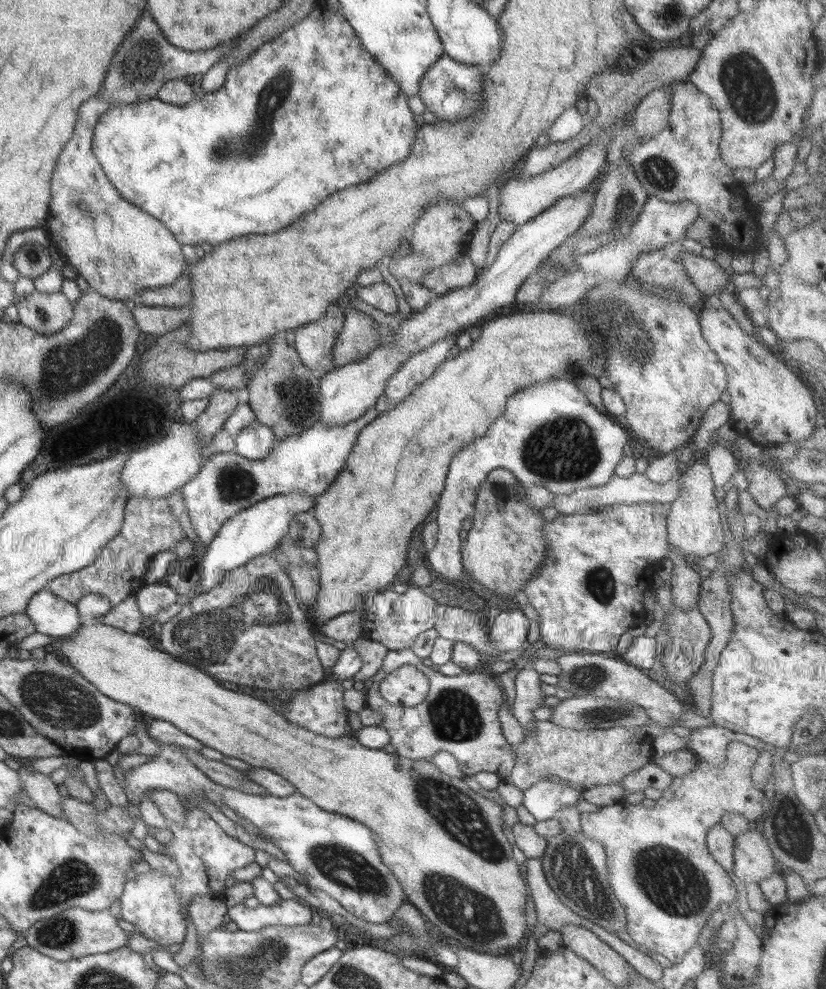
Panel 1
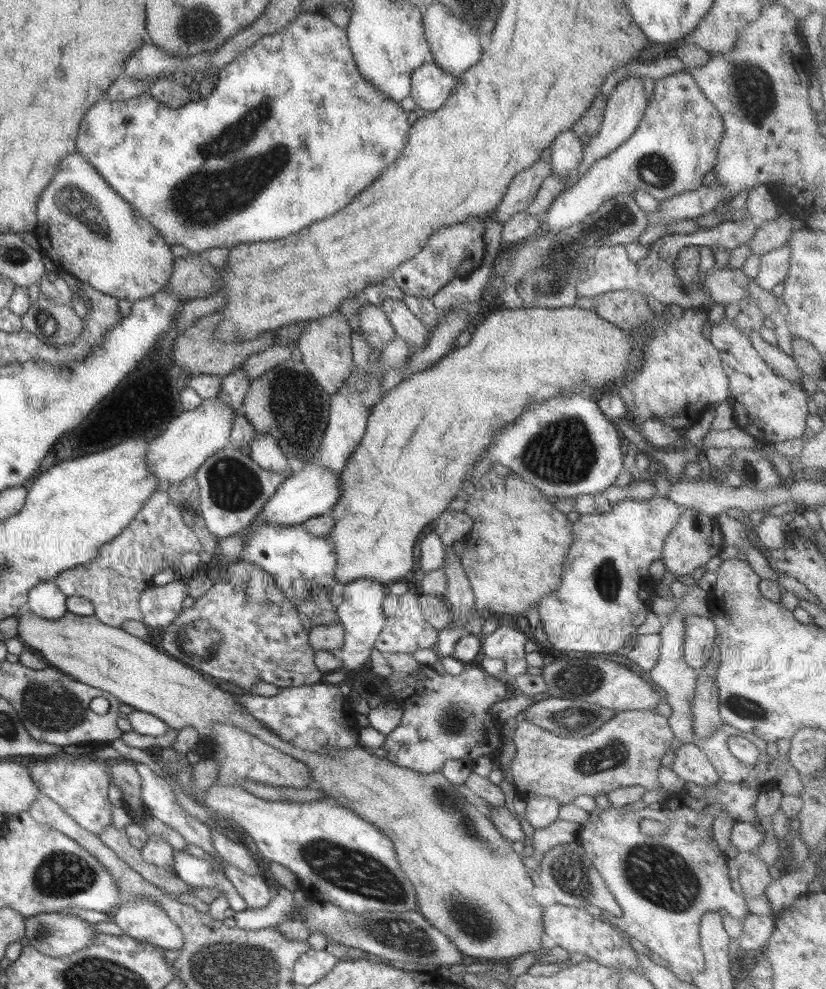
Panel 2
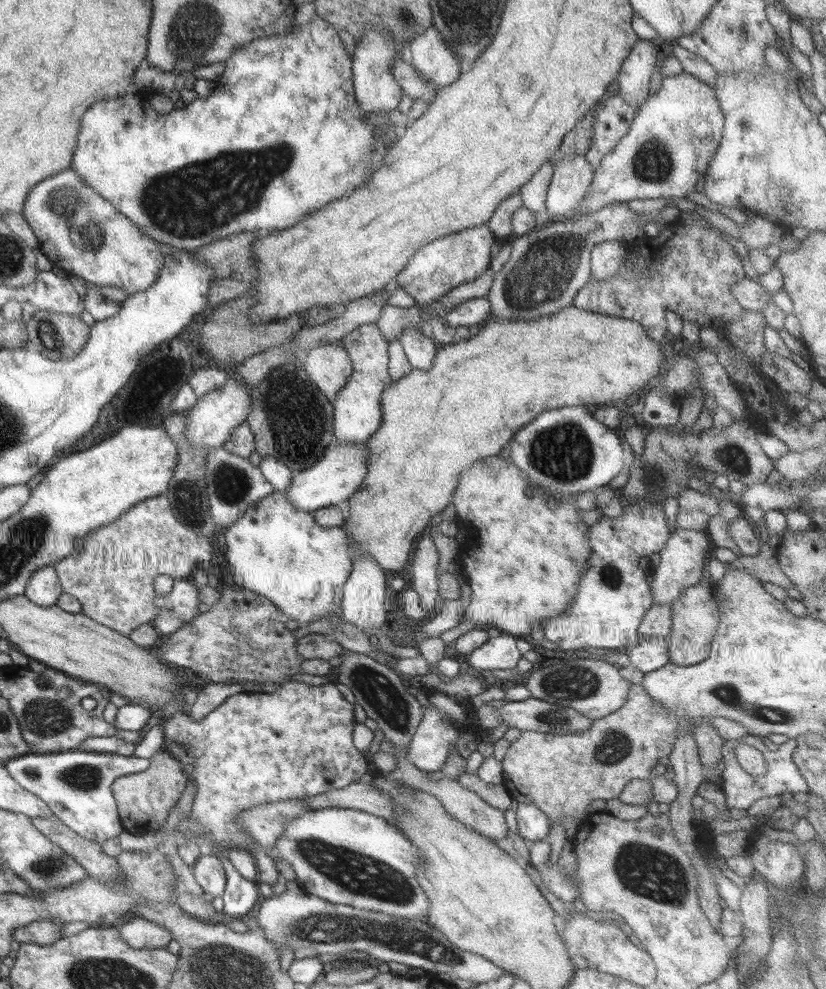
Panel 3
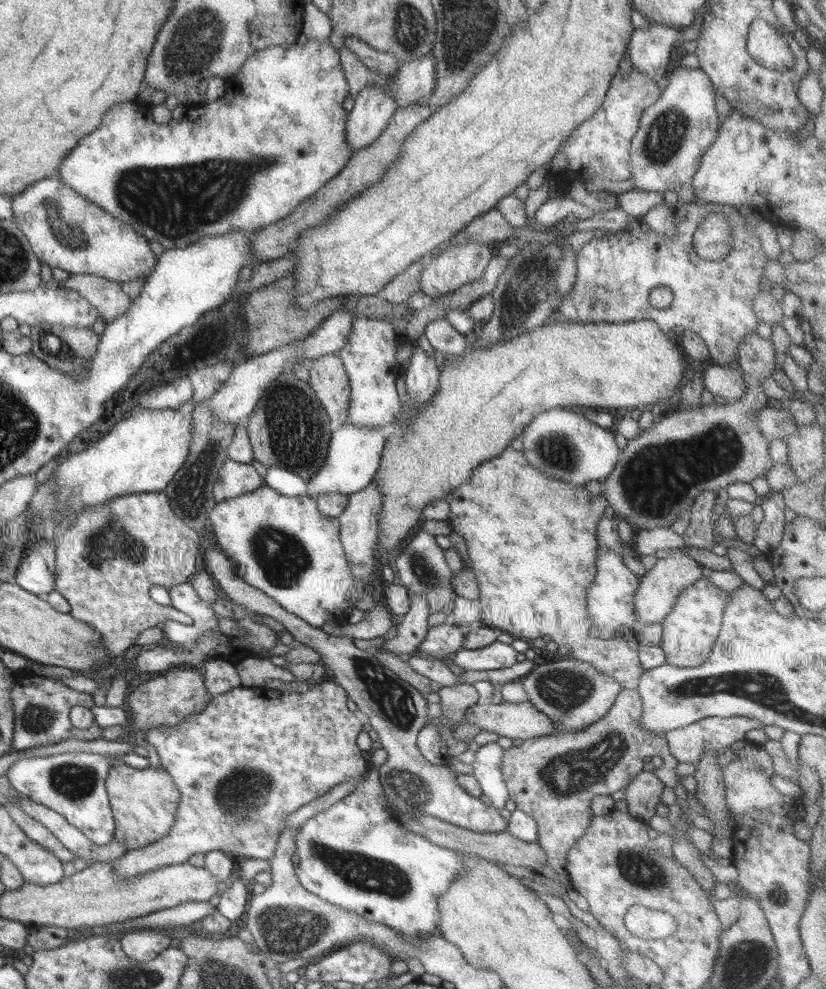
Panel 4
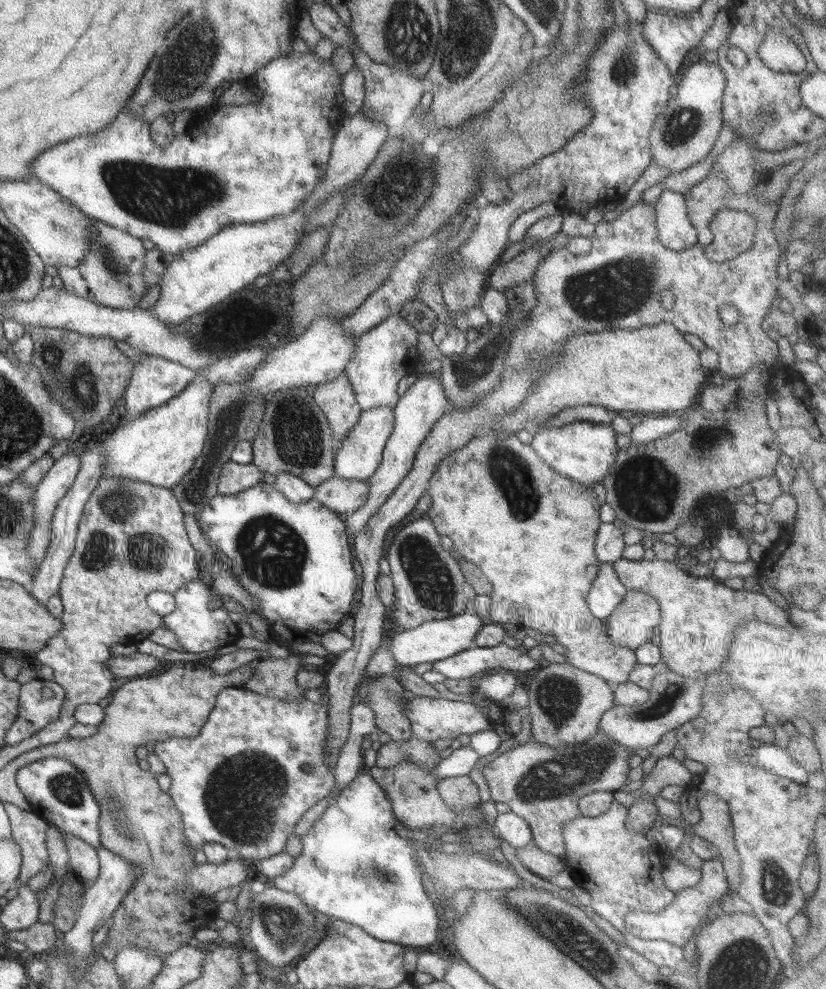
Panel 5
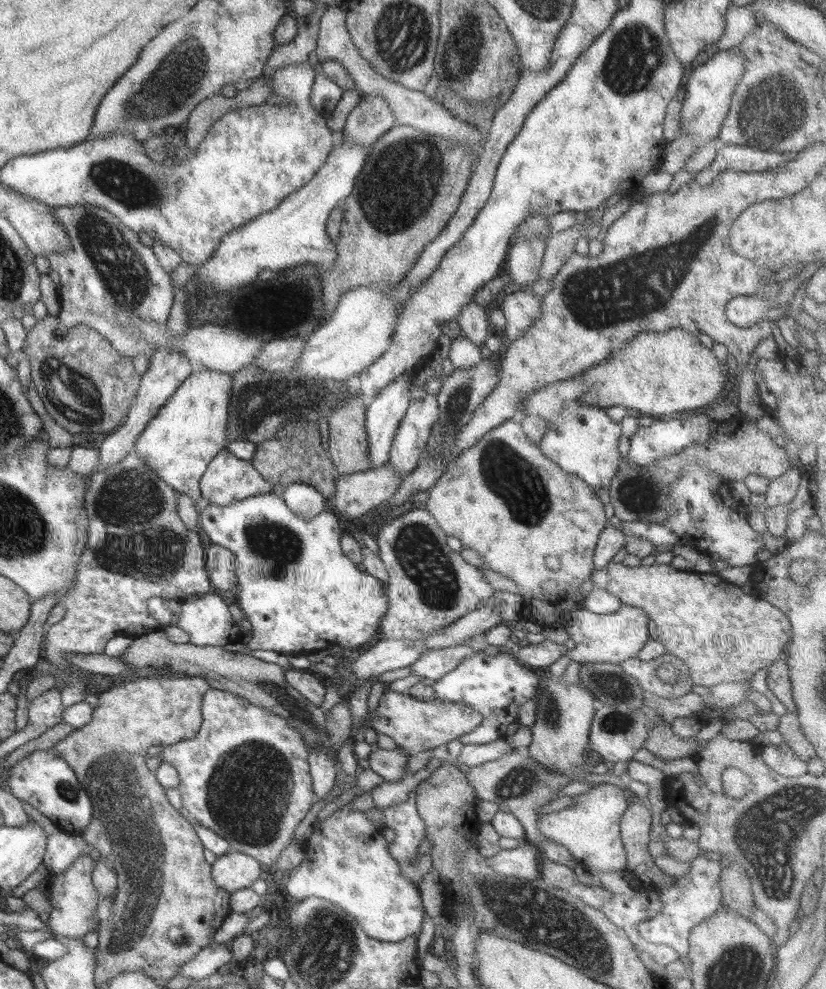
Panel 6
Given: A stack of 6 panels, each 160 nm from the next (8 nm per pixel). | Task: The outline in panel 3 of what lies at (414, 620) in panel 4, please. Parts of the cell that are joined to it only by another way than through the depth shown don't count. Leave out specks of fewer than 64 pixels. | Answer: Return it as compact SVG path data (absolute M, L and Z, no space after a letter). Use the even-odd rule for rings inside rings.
M428 531L418 544L416 554L412 557L412 588L420 596L421 607L427 612L432 612L436 606L437 599L440 598L438 592L438 578L436 576L436 566L439 563L438 551L434 540Z

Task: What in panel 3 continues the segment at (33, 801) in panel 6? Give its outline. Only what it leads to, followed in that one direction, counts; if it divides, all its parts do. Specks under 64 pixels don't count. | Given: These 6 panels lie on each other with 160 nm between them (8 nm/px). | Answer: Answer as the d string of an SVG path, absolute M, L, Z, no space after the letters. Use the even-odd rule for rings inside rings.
M67 750L55 753L28 753L10 759L7 768L28 792L40 797L66 827L86 840L103 844L123 832L111 784L120 777L144 773L150 759L114 753Z

